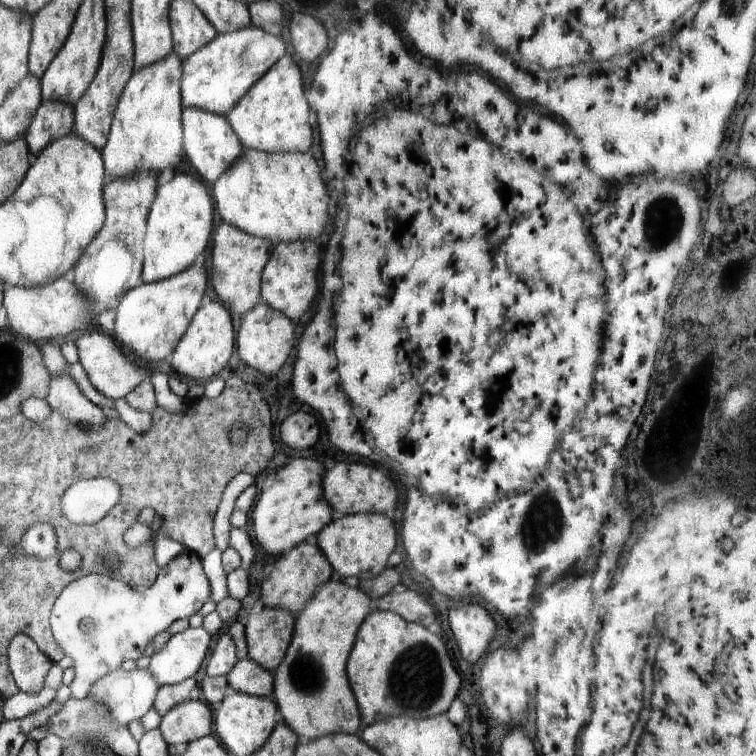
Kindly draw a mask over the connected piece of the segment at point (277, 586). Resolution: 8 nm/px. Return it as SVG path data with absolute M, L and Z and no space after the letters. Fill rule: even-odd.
M300 543L287 555L280 555L271 574L261 582L262 604L269 609L288 611L297 616L306 608L307 602L316 594L319 586L330 581L332 572L331 564L317 544Z

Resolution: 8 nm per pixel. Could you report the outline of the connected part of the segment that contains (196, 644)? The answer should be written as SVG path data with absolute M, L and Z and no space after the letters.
M188 627L152 654L146 670L150 671L160 687L194 677L208 654L210 640L212 637L204 627Z

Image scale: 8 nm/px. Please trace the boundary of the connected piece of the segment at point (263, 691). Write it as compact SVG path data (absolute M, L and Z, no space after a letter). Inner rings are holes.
M248 657L239 659L226 677L230 691L272 698L275 679L273 676Z

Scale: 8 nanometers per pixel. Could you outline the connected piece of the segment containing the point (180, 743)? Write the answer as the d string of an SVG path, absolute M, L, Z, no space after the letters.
M192 699L176 704L164 716L161 716L158 730L160 730L167 745L174 744L179 748L183 748L188 743L203 736L210 735L210 732L212 732L212 712L209 704L202 700Z

